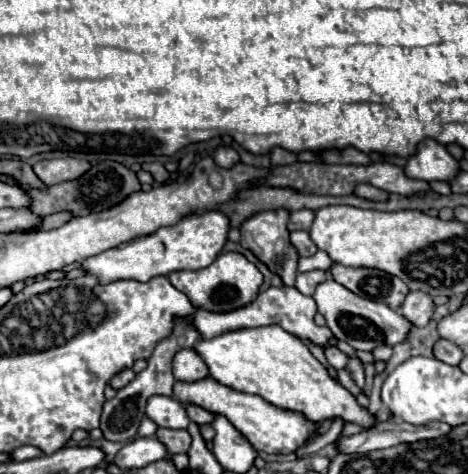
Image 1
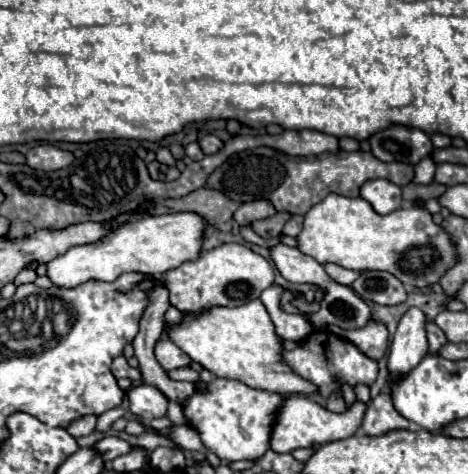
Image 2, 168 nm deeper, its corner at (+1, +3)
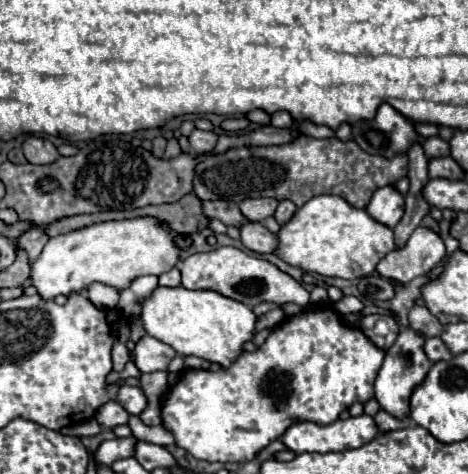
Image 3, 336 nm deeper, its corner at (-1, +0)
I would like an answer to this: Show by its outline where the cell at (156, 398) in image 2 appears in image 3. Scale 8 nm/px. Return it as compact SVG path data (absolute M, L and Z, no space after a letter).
M122 384L122 386L118 388L116 402L118 402L120 406L124 406L124 410L126 410L128 414L140 414L142 408L146 408L146 396L144 396L144 392L142 392L140 388L136 388L136 386L126 386L126 384Z

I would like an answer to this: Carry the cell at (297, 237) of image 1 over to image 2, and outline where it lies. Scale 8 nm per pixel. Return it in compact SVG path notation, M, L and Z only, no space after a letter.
M294 215L292 221L288 221L288 225L284 225L284 235L296 239L300 235L300 231L302 231L302 217Z

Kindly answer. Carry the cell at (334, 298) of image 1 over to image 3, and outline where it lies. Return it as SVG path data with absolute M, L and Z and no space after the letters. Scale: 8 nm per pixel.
M246 222L240 228L240 240L246 248L260 252L260 254L272 254L276 250L276 238L272 232L268 232L260 222Z

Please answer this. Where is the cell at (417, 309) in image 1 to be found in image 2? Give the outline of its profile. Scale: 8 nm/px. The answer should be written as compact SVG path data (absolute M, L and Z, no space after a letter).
M410 307L400 319L392 339L392 349L388 357L388 369L392 373L392 379L416 367L426 357L426 353L426 317L418 307Z

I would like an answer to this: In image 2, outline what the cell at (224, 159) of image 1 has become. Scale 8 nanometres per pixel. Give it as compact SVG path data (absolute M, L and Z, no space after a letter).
M206 135L206 137L200 141L200 147L202 147L204 155L214 155L214 153L218 153L218 151L224 147L224 143L222 143L216 135Z

